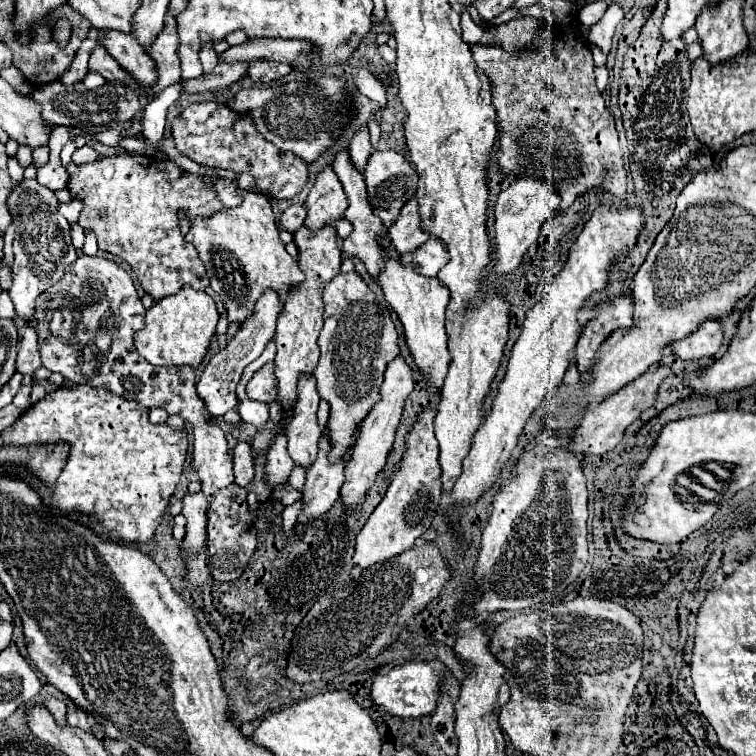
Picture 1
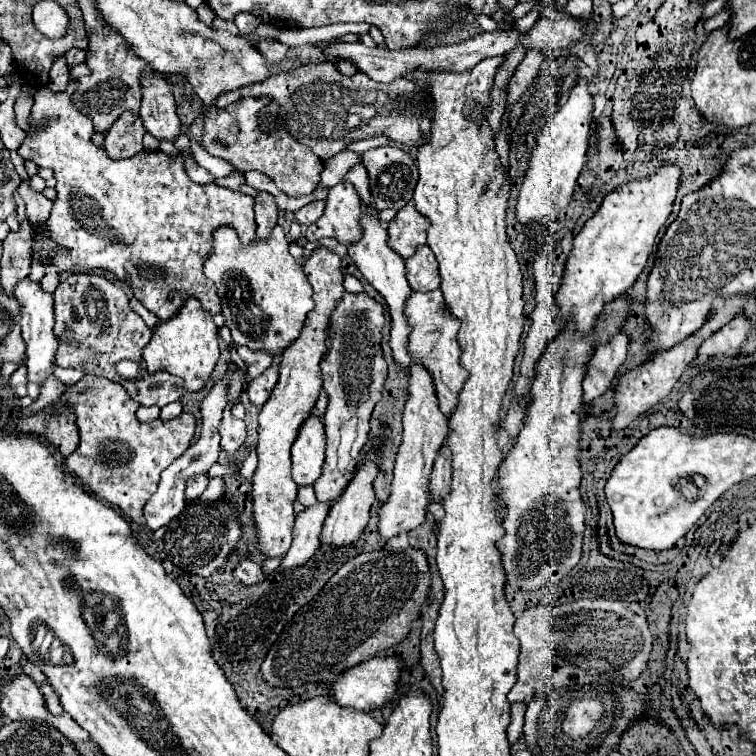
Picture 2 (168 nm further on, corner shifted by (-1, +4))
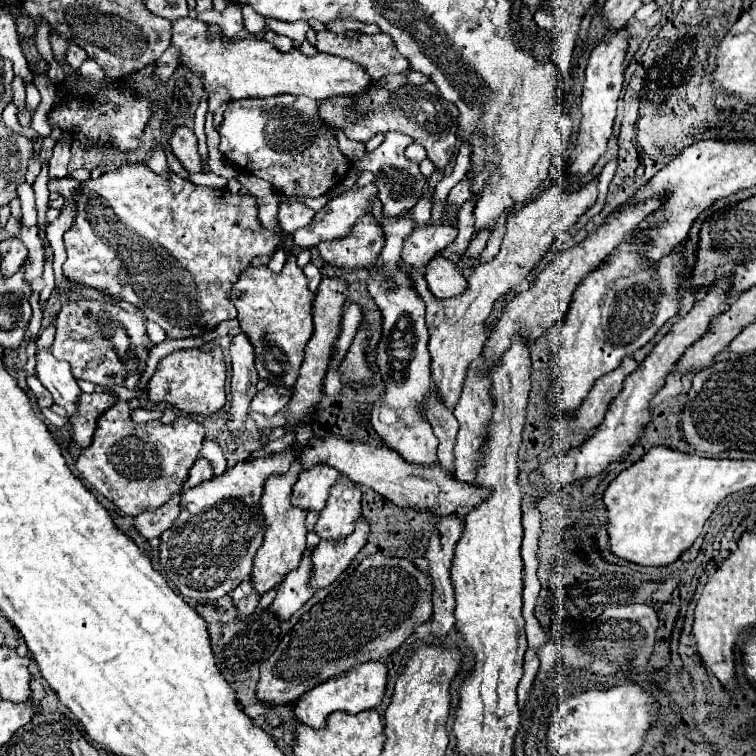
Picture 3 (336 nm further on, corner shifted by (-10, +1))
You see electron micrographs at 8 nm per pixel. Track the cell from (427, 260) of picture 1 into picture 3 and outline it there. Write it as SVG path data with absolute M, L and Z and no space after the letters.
M440 254L428 262L424 268L424 278L434 298L452 298L454 294L462 294L466 286L466 278L462 274L456 274L452 262Z

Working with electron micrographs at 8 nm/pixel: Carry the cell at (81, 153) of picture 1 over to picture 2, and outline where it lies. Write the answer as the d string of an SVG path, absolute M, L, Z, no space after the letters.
M127 111L127 115L121 115L105 135L105 151L113 159L133 157L143 151L143 135L145 127L139 115L131 115L131 111Z

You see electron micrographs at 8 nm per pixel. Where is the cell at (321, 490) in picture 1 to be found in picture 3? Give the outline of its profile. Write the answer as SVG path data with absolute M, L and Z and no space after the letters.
M304 550L300 566L284 576L284 580L278 586L278 594L270 608L280 616L280 620L288 620L306 600L312 598L314 590L310 586L310 580L314 576L312 566L312 550Z

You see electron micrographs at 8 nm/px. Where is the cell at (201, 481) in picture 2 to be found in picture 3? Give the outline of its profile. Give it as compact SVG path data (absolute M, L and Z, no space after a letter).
M198 458L198 460L194 462L194 466L190 468L190 476L188 476L188 480L186 480L184 486L186 486L186 488L194 488L194 486L210 480L212 476L214 476L214 474L212 474L210 462L208 462L206 458Z

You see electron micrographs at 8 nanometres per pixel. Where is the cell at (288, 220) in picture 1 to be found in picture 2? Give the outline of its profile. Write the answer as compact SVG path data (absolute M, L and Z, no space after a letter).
M315 201L315 203L309 203L309 205L301 207L299 211L295 211L297 223L299 225L311 225L311 223L315 223L323 215L323 207L325 207L325 201Z

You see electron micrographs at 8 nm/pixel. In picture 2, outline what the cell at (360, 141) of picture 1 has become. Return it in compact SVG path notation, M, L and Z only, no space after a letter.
M359 163L359 165L355 165L355 167L347 173L345 179L357 189L357 193L361 195L361 199L367 201L369 207L373 207L373 203L371 203L371 191L369 191L369 179L367 179L367 169Z

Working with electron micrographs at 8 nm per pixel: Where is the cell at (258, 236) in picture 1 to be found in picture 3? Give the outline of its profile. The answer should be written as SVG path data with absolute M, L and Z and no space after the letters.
M296 254L286 258L282 272L272 272L268 266L248 266L232 284L228 298L238 308L242 332L254 346L258 376L268 384L294 386L298 368L304 360L304 348L312 336L312 302L314 294L308 288L308 278L296 264Z

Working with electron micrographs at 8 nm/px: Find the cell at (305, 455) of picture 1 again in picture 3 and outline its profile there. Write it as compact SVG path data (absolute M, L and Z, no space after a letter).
M318 464L312 466L312 470L304 470L298 478L298 482L294 484L294 492L292 492L292 504L296 506L304 506L306 510L316 510L320 512L326 504L328 498L328 490L330 486L340 478L342 474L328 466L328 464Z

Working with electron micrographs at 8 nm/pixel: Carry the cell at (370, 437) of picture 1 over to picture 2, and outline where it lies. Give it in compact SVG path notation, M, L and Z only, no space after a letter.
M371 451L369 453L369 459L363 463L361 469L357 469L353 481L343 491L343 497L335 505L331 505L329 515L325 519L323 533L321 533L321 551L323 553L333 551L333 549L339 549L339 547L353 545L359 539L359 535L363 533L363 529L367 527L367 523L369 523L369 509L371 509L371 505L375 501L375 495L373 495L373 479L379 473L377 461L379 461L379 457L375 455L375 451Z

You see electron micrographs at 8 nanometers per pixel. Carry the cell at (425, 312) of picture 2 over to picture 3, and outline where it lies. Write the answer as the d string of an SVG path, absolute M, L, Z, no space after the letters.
M470 366L464 376L464 386L462 386L462 396L460 402L454 408L454 416L460 424L458 432L458 442L454 448L456 456L456 480L460 482L472 482L476 476L476 450L480 450L480 442L484 442L484 422L492 418L492 402L488 402L488 378L480 374L476 366Z

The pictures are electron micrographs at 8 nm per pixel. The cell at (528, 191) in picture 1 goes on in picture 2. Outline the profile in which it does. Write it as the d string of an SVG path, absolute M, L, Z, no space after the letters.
M579 77L569 93L567 103L559 109L555 119L547 125L539 139L539 147L533 151L527 177L523 181L517 199L517 219L521 223L539 221L541 217L557 217L563 207L567 207L575 181L587 163L589 135L593 123L593 93L589 91L589 79Z

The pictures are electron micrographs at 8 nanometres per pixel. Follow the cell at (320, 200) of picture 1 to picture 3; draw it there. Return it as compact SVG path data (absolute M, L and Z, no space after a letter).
M360 216L350 234L332 242L320 242L320 256L334 266L344 268L370 268L376 264L384 246L384 234L380 224L372 216Z

